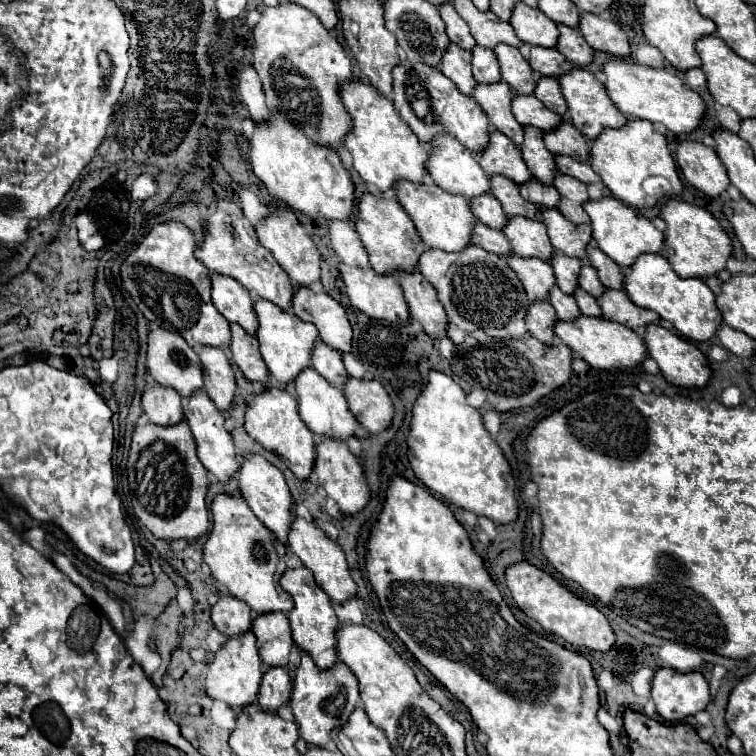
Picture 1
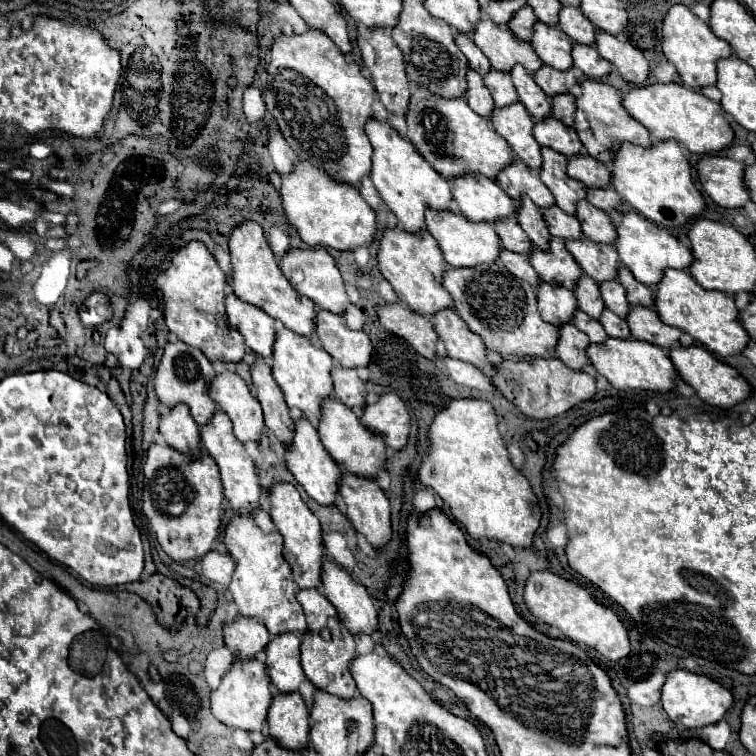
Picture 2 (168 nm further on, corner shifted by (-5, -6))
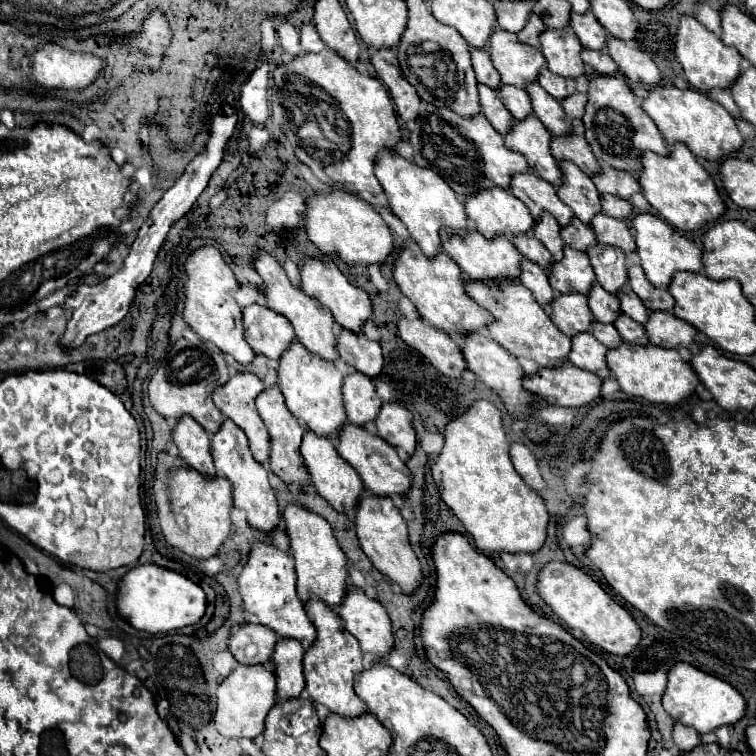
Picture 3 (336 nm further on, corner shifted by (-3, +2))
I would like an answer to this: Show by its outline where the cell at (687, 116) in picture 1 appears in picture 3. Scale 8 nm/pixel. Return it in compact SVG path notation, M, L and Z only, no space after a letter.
M654 87L644 99L642 109L650 113L652 121L658 125L670 147L684 143L700 159L720 161L744 145L744 137L736 127L736 119L720 103L712 101L706 93L696 89L682 91L678 87Z

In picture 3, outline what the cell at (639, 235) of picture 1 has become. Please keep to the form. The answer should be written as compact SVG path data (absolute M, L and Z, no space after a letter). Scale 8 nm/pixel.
M640 213L632 219L632 227L634 227L636 245L638 245L638 255L642 259L642 269L654 287L668 287L674 273L678 273L678 271L698 273L704 267L702 251L688 237L684 237L680 231L670 227L660 217L656 217L652 213Z

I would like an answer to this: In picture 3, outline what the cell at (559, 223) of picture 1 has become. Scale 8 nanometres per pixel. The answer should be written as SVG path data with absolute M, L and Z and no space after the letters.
M596 245L588 251L590 263L596 271L598 283L612 295L616 295L628 283L628 271L624 263L624 253L616 247Z

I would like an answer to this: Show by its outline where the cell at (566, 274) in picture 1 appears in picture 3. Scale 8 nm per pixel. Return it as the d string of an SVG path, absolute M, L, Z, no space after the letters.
M598 283L588 293L588 305L590 305L590 311L594 313L596 321L600 321L600 323L614 323L618 319L618 315L622 313L620 299L616 295L606 293Z

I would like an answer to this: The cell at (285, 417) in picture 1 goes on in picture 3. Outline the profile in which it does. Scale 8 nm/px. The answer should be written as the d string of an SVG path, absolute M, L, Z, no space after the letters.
M308 431L304 435L300 453L304 457L304 463L306 463L308 471L310 471L310 475L312 475L312 485L316 487L318 495L322 495L336 511L342 511L342 513L346 513L348 509L356 509L358 507L356 503L360 501L360 495L364 493L364 481L354 471L354 467L340 457L340 453L336 451L332 439L316 437L312 431Z

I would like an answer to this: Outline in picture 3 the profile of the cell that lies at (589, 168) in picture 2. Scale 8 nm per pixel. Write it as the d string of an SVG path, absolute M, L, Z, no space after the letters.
M604 167L604 173L598 173L596 177L592 177L592 181L600 193L610 193L626 201L640 191L640 183L632 177L632 173L610 167Z

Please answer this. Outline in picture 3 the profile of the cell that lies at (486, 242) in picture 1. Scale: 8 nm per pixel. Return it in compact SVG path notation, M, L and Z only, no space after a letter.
M524 259L524 273L520 275L520 283L532 291L532 295L544 309L552 303L554 289L550 287L544 269L540 269L536 263Z

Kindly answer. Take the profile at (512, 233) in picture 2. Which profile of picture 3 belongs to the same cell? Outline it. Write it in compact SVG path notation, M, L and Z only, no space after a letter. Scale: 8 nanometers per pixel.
M528 233L528 237L514 237L512 243L516 245L516 249L520 249L520 253L528 259L534 261L536 265L540 265L544 271L550 271L552 265L552 255L540 245L540 241L536 237L532 237Z

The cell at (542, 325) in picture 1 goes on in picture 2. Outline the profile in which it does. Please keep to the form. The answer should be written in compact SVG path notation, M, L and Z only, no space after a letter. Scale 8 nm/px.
M572 323L568 325L560 325L558 327L558 343L556 343L556 357L564 363L570 365L572 369L584 369L584 365L588 365L588 357L584 353L586 345L588 345L588 337L574 329Z

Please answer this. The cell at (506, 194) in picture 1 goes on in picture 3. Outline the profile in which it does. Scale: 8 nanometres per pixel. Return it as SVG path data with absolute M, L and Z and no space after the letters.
M544 213L544 217L536 223L536 229L532 233L552 253L554 261L560 261L564 257L564 253L562 253L564 241L560 237L560 225L556 225L556 221L552 221L552 217L548 217L548 213Z

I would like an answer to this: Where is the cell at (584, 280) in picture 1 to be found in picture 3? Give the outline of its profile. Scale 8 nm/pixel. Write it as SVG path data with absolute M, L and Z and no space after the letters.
M626 285L626 289L620 289L618 299L622 303L622 313L632 317L640 325L646 325L646 321L648 321L648 309L640 301L640 297L630 289L630 285Z

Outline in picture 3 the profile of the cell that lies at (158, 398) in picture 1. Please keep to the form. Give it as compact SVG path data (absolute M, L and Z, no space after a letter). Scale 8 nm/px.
M178 421L174 429L174 443L180 451L180 457L198 473L204 473L206 477L214 477L216 469L212 463L212 453L210 453L210 437L196 425L194 421Z

